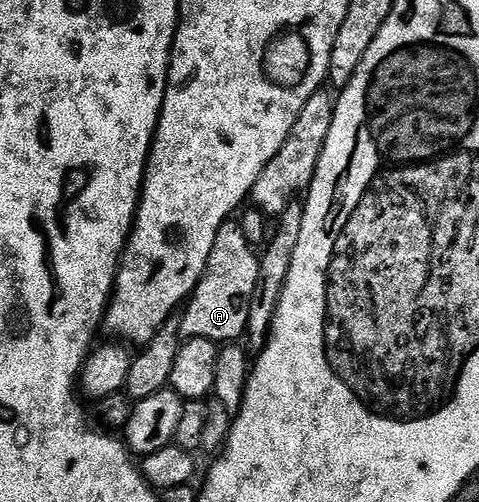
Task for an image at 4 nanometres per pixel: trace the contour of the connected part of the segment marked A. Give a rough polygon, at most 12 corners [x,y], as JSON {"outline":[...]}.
{"outline":[[238,220],[178,318],[184,338],[235,343],[257,287],[256,246]]}

